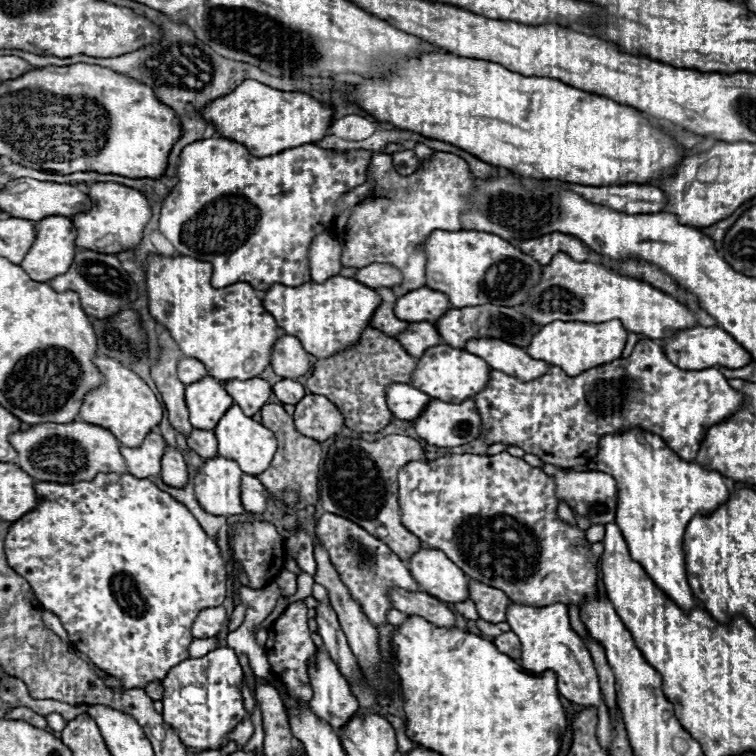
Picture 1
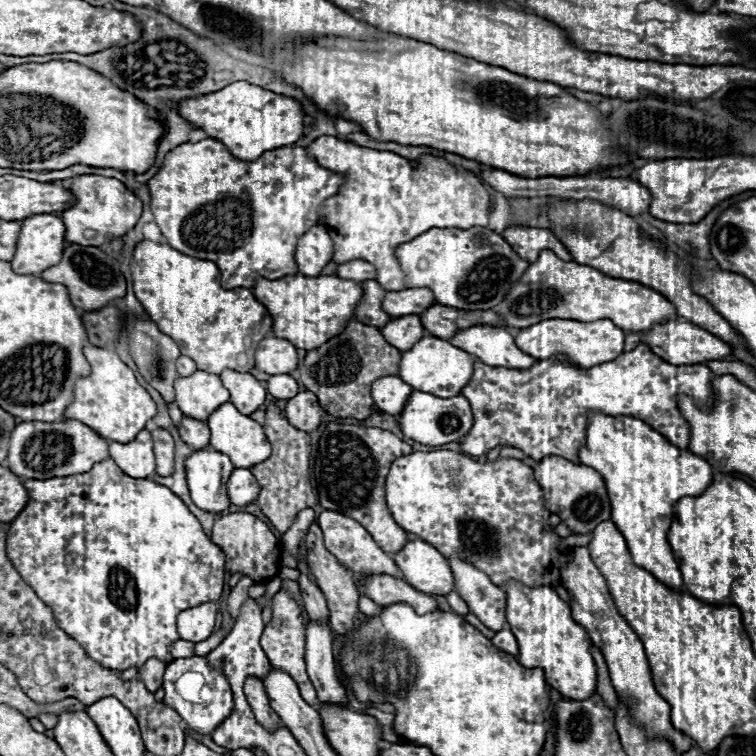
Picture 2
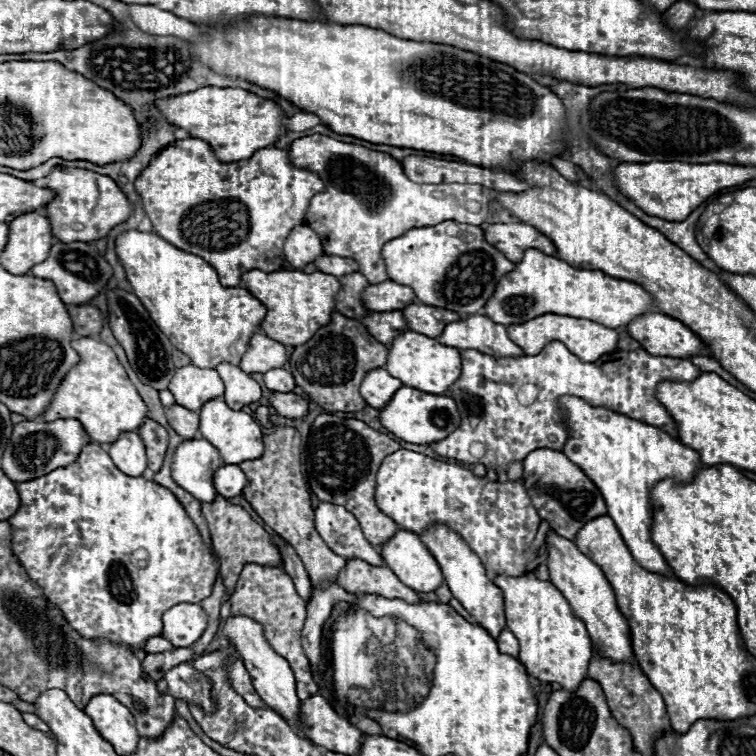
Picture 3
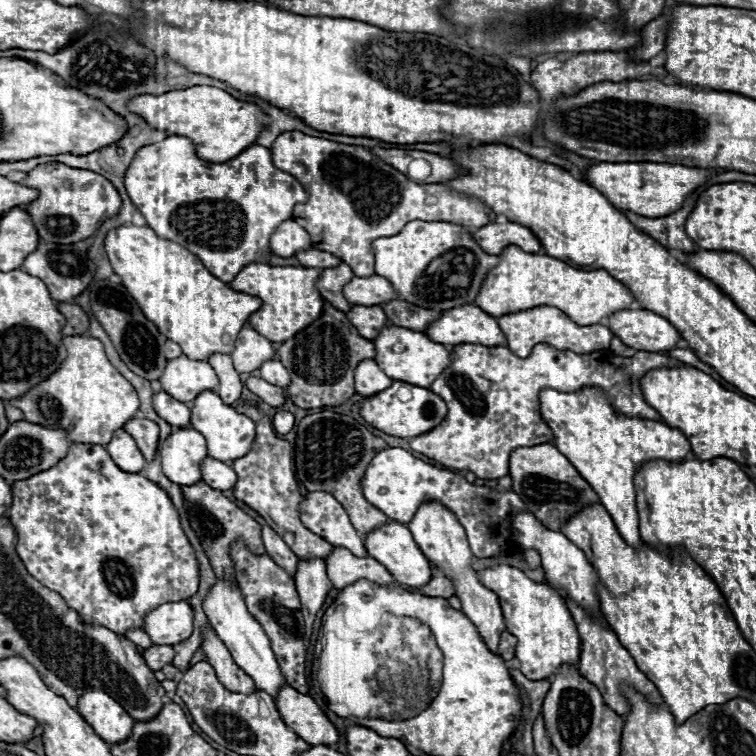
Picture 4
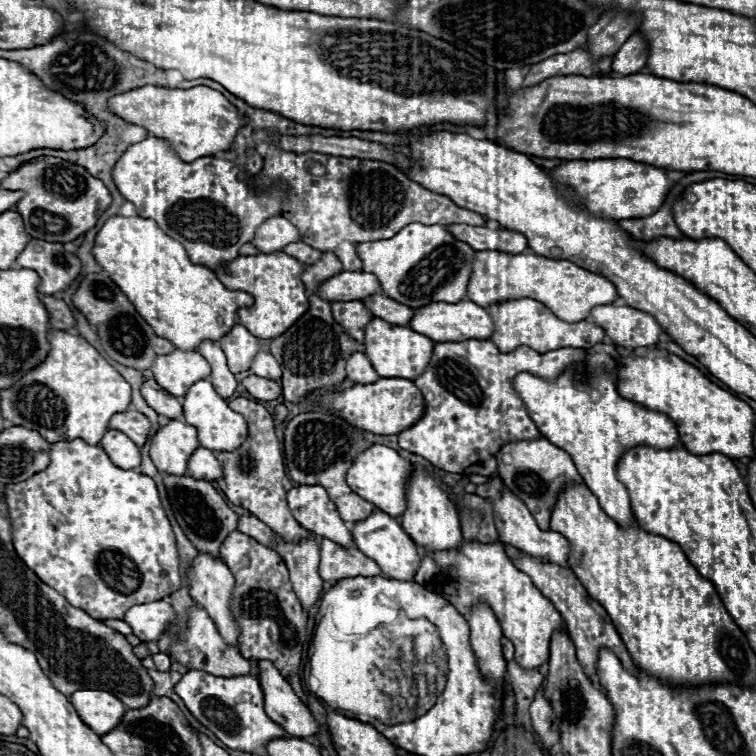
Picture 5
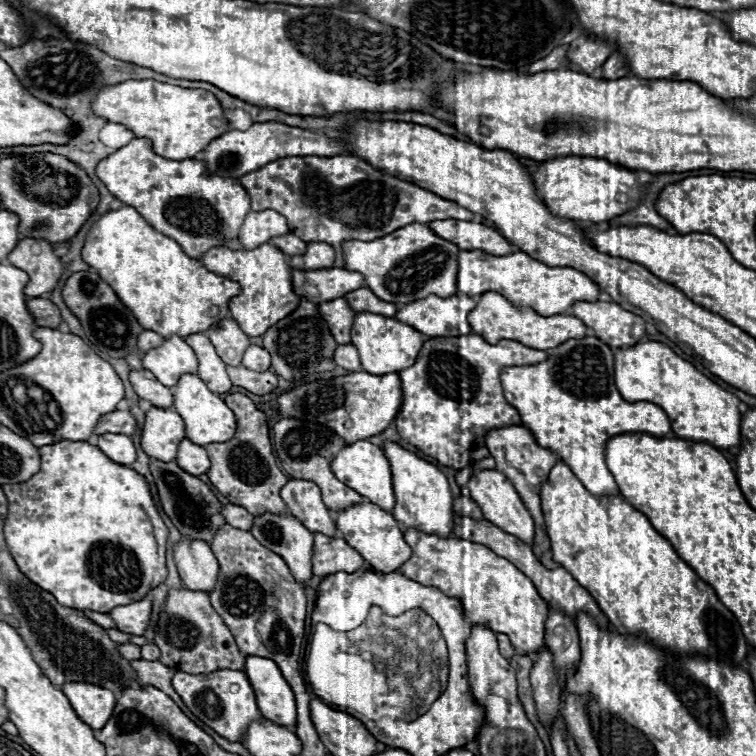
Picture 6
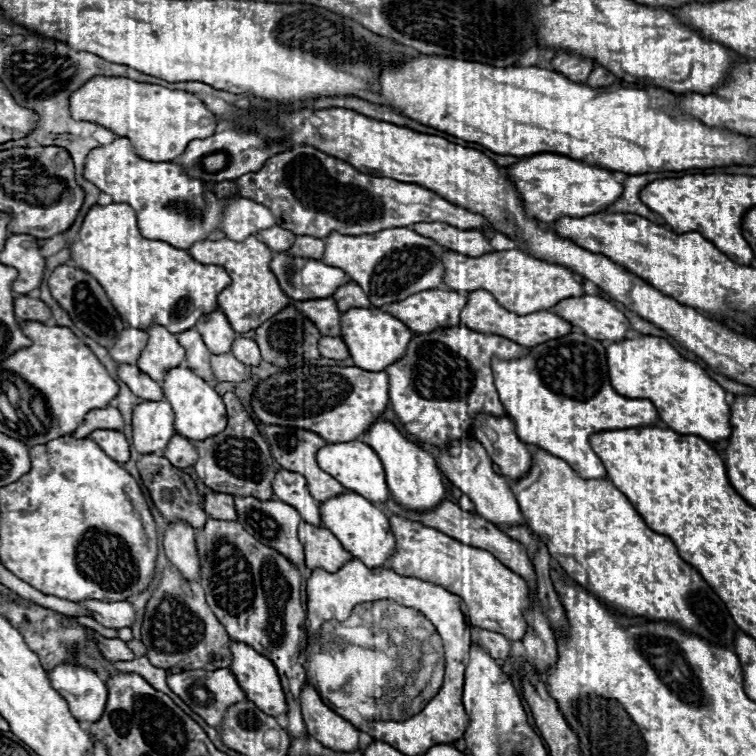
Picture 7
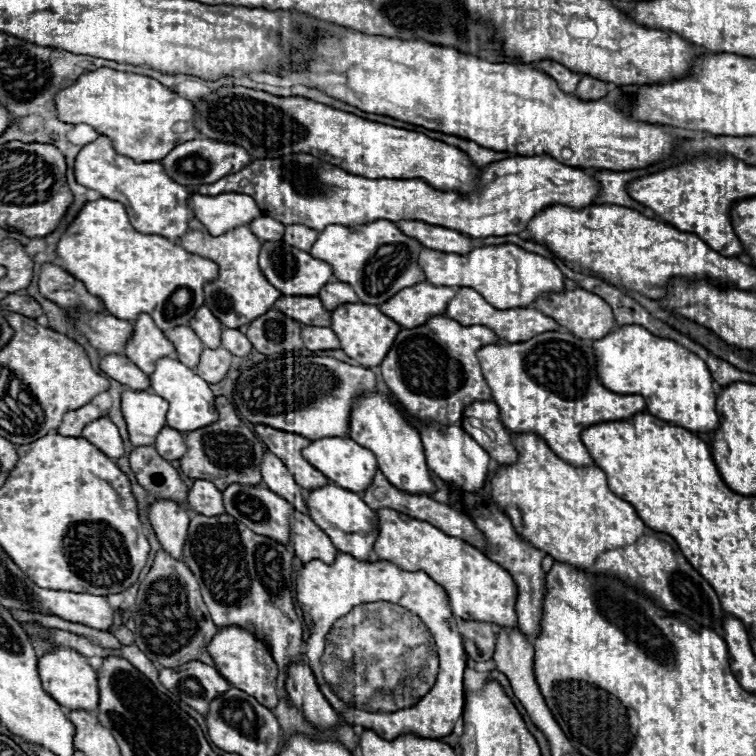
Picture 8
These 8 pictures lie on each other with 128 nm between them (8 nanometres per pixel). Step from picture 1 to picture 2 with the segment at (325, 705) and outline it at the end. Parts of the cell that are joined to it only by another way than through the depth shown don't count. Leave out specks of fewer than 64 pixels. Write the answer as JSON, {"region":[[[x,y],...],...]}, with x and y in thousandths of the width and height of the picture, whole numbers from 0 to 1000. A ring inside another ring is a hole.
{"region":[[[410,820],[405,828],[405,884],[423,929],[458,931],[458,910],[444,892],[439,865],[439,833],[421,820]]]}

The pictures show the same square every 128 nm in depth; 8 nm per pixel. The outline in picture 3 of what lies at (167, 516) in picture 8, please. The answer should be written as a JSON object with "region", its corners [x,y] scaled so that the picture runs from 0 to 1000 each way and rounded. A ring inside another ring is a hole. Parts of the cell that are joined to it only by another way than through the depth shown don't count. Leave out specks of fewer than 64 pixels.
{"region":[[[302,815],[294,836],[302,844],[302,849],[312,857],[312,862],[315,862],[317,873],[323,876],[323,881],[333,897],[333,905],[336,905],[339,915],[344,918],[344,923],[349,926],[349,931],[360,934],[365,942],[370,942],[386,960],[394,960],[394,955],[397,955],[397,923],[392,921],[389,892],[384,886],[384,878],[370,865],[365,865],[360,860],[360,854],[354,852],[347,825],[341,825],[339,820],[328,817],[328,815]]]}

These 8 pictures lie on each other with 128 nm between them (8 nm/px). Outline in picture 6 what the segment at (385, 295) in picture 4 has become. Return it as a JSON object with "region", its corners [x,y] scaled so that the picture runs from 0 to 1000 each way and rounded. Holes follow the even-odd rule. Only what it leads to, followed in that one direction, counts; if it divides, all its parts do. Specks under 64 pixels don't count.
{"region":[[[386,354],[386,384],[415,402],[434,399],[439,394],[452,394],[455,389],[479,378],[481,365],[455,354],[426,354],[426,357]]]}

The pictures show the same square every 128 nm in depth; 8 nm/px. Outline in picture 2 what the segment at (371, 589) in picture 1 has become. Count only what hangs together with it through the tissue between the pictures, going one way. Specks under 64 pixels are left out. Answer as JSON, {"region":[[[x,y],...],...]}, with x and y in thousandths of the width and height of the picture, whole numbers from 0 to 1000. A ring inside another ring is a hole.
{"region":[[[429,675],[421,683],[421,693],[429,704],[429,720],[431,725],[447,738],[450,746],[460,749],[466,757],[471,759],[519,759],[519,762],[529,762],[526,749],[521,746],[521,738],[513,735],[508,728],[503,728],[503,722],[492,714],[492,709],[463,683],[455,683],[450,677],[442,675]]]}

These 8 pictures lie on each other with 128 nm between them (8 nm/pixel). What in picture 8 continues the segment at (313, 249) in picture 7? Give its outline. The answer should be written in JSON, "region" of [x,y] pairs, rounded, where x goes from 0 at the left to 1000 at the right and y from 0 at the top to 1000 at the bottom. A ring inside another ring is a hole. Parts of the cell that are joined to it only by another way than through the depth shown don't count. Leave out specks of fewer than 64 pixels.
{"region":[[[384,296],[376,302],[376,320],[397,328],[402,333],[410,333],[413,320],[418,320],[418,315],[421,315],[421,307],[407,299],[399,299],[399,296]]]}

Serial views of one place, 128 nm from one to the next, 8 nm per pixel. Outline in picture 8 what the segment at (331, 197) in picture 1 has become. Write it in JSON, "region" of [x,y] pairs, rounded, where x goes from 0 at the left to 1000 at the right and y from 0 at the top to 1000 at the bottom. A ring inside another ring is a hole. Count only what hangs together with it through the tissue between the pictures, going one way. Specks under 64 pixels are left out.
{"region":[[[140,180],[116,188],[103,201],[98,212],[98,235],[103,243],[132,254],[138,262],[161,267],[175,299],[188,310],[212,310],[233,317],[249,307],[249,291],[257,288],[257,280],[246,272],[246,262],[254,251],[228,241],[228,235],[217,230],[212,214],[177,214],[169,206],[151,204],[148,188]]]}

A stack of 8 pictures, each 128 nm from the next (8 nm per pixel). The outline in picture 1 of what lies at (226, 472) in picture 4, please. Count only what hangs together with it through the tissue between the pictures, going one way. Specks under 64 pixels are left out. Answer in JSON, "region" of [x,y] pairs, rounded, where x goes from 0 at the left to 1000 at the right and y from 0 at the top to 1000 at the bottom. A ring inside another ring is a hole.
{"region":[[[323,627],[317,635],[317,664],[323,669],[323,675],[328,677],[349,677],[352,667],[354,667],[357,653],[352,651],[352,646],[344,640],[344,635],[333,627]]]}

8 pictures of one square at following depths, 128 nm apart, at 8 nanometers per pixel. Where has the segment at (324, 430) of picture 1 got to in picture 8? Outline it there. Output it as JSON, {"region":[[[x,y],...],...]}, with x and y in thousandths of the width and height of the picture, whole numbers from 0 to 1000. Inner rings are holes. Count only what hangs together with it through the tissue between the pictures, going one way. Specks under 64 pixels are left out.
{"region":[[[270,460],[257,492],[265,500],[270,500],[275,508],[286,508],[299,497],[304,479],[307,468],[299,460]]]}

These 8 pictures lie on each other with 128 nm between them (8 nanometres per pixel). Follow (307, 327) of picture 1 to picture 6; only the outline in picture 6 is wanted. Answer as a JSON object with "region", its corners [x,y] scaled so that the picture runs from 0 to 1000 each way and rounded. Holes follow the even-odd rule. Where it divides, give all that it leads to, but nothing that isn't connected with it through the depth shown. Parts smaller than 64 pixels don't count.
{"region":[[[344,323],[336,331],[304,331],[299,325],[283,325],[267,339],[267,349],[278,360],[286,360],[317,376],[317,389],[304,394],[302,407],[304,418],[328,444],[347,444],[354,431],[362,431],[370,421],[386,415],[397,399],[386,384],[386,354],[378,349],[378,339],[360,323]]]}

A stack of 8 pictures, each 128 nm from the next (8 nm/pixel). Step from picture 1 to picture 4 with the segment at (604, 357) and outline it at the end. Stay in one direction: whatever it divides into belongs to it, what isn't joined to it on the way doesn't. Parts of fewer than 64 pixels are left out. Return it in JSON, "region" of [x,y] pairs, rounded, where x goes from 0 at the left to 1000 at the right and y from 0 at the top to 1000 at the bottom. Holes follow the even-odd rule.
{"region":[[[709,405],[701,410],[669,415],[669,418],[659,421],[659,429],[669,444],[669,458],[688,474],[693,474],[693,468],[698,468],[698,463],[704,463],[704,458],[709,458],[709,455],[728,455],[728,458],[735,458],[735,463],[757,463],[765,468],[780,468],[780,466],[804,460],[807,450],[812,444],[796,429],[765,431],[746,413],[741,413],[733,405]]]}

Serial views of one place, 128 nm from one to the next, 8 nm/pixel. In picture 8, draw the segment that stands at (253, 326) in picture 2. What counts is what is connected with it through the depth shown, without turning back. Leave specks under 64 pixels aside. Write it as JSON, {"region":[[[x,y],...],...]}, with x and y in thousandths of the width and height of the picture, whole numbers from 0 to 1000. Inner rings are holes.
{"region":[[[146,262],[114,267],[98,294],[93,294],[93,299],[82,307],[74,333],[79,354],[101,370],[111,373],[116,386],[130,392],[146,415],[164,423],[180,423],[185,413],[193,413],[217,439],[249,429],[254,415],[270,402],[270,373],[286,368],[286,349],[278,341],[246,333],[241,325],[233,325],[217,312],[180,307],[169,294],[164,270]]]}

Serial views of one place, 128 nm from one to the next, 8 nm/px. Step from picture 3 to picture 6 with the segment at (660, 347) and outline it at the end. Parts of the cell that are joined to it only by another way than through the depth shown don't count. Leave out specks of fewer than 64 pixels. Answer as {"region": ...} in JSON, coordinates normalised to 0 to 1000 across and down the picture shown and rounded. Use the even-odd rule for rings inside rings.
{"region":[[[759,399],[757,418],[767,421],[807,460],[839,458],[854,444],[852,423],[815,399]]]}

